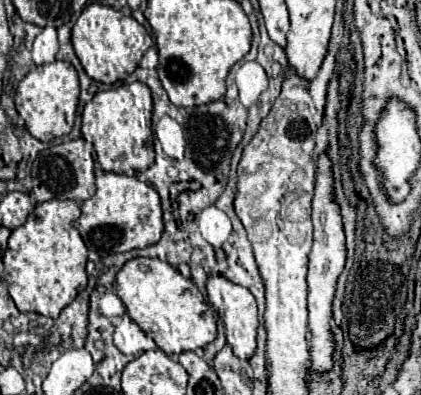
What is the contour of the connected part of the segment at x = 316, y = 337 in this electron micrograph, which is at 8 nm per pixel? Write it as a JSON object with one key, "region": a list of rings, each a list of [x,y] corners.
{"region":[[[326,149],[318,155],[318,173],[316,173],[316,193],[312,199],[312,223],[314,223],[314,243],[308,255],[308,327],[310,327],[310,357],[312,357],[312,371],[316,375],[324,375],[334,367],[334,353],[336,353],[336,337],[332,333],[332,301],[336,293],[336,283],[340,273],[344,271],[346,263],[346,237],[342,227],[342,213],[340,205],[336,203],[334,191],[334,171],[332,161]]]}

